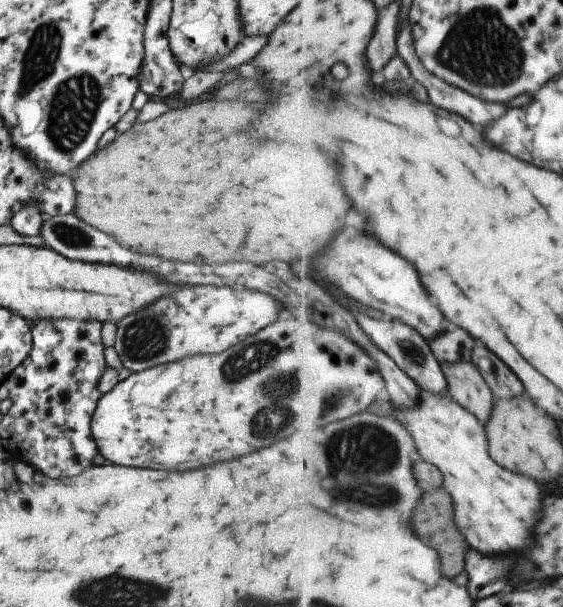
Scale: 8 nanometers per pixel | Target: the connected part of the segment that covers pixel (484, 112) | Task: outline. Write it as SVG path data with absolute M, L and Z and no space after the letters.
M408 16L404 20L404 28L402 28L397 39L398 51L397 54L400 54L402 58L406 60L408 67L410 68L411 74L413 75L412 80L415 80L421 83L428 92L430 92L430 98L434 104L450 110L450 112L456 112L456 114L462 114L466 116L470 122L474 122L476 126L488 126L492 122L496 122L504 116L504 114L509 110L508 104L506 103L488 103L472 94L469 94L467 91L460 89L459 87L453 86L444 80L438 78L434 74L431 74L422 64L421 59L418 58L416 54L416 46L414 46L414 38L412 38L412 24L410 24L410 17Z

